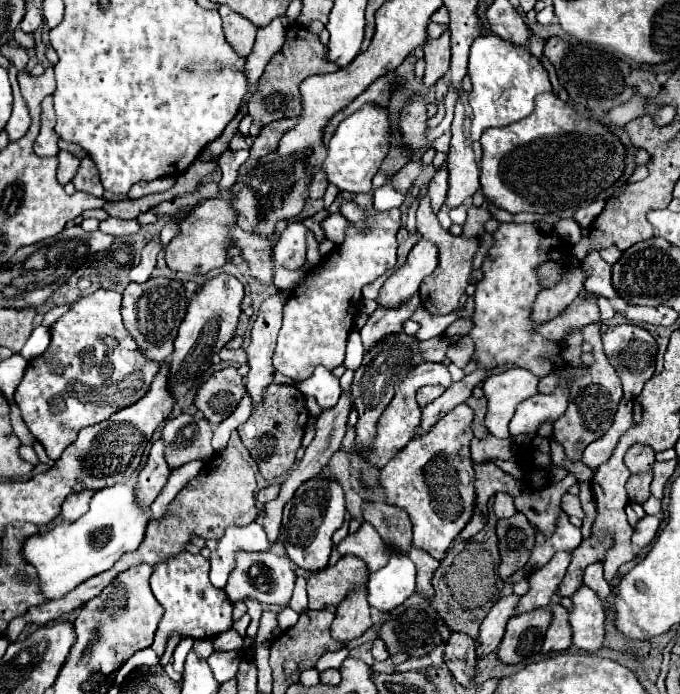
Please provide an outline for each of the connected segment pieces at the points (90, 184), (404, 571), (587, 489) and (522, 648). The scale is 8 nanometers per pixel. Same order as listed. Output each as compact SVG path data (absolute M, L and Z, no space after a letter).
M85 156L79 164L79 170L75 174L75 178L71 180L75 190L83 190L83 192L89 192L93 196L103 196L103 186L99 182L99 174L97 174L97 168L93 166L93 160L89 156Z
M393 552L387 566L369 574L369 604L389 612L415 592L415 564L407 554Z
M578 482L581 500L581 506L585 512L585 518L581 526L581 533L583 539L587 539L591 535L591 526L595 520L596 508L592 488L589 483Z
M537 608L525 614L513 616L507 624L503 642L497 650L501 662L517 664L537 654L541 650L541 642L551 624L551 618L553 614L549 608Z

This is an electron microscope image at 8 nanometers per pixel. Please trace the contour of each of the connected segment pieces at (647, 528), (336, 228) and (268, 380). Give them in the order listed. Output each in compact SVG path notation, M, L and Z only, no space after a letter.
M645 516L643 520L639 520L633 532L633 544L639 548L645 548L647 544L651 544L651 540L657 536L659 524L661 520L657 516Z
M331 214L329 218L325 218L323 222L321 222L321 228L323 228L323 232L325 232L325 236L333 242L333 244L343 244L343 240L345 240L345 232L347 232L347 228L349 226L353 226L347 218L343 218L341 214Z
M279 294L267 298L265 302L261 304L257 319L253 324L253 330L251 330L251 344L249 344L249 348L247 348L247 360L249 360L247 392L249 392L251 400L253 400L253 406L257 406L257 404L263 400L265 388L267 388L269 384L295 384L293 378L287 378L287 376L279 374L277 370L273 370L273 364L271 364L275 338L277 338L277 332L279 332L282 325L283 307L284 302L281 302Z

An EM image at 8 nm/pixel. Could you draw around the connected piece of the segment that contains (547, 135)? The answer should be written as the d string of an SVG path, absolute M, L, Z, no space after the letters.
M553 92L541 94L541 98L537 98L537 106L529 118L501 128L487 128L481 136L481 146L481 190L497 208L503 208L511 214L559 214L567 208L591 202L623 174L625 148L621 146L621 142L603 124L587 118L579 120L577 110L561 102Z

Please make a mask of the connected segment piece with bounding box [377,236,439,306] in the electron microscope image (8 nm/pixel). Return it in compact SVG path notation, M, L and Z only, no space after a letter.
M419 238L419 242L411 248L407 262L397 268L381 288L379 306L397 306L405 298L411 298L419 292L419 284L425 276L429 276L437 268L437 244L431 244L427 238Z

